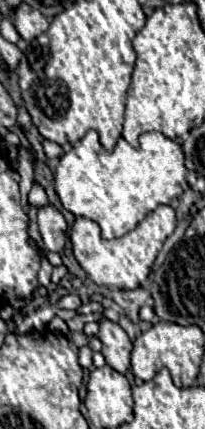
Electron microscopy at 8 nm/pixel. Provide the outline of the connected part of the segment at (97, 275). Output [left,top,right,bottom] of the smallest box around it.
[71,205,175,291]

